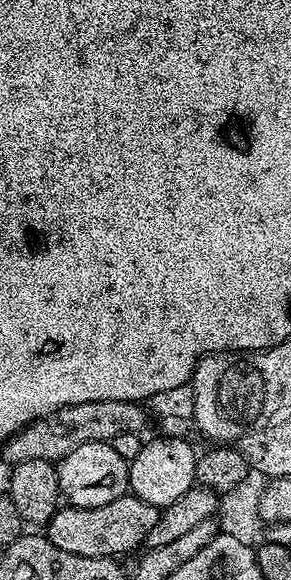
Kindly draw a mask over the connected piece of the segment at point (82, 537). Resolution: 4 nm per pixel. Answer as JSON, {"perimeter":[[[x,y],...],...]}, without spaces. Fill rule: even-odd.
{"perimeter":[[[130,493],[117,497],[117,501],[109,501],[109,505],[63,505],[45,524],[45,534],[49,542],[57,545],[57,549],[65,549],[65,553],[102,559],[124,557],[130,551],[138,552],[146,544],[149,533],[153,533],[153,525],[157,525],[159,512],[160,508],[149,505]]]}

